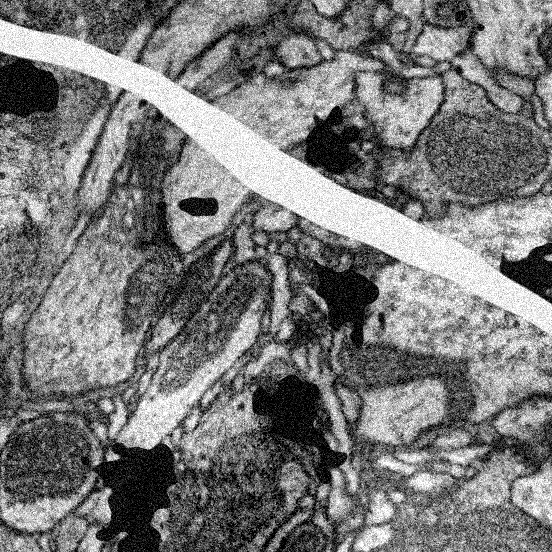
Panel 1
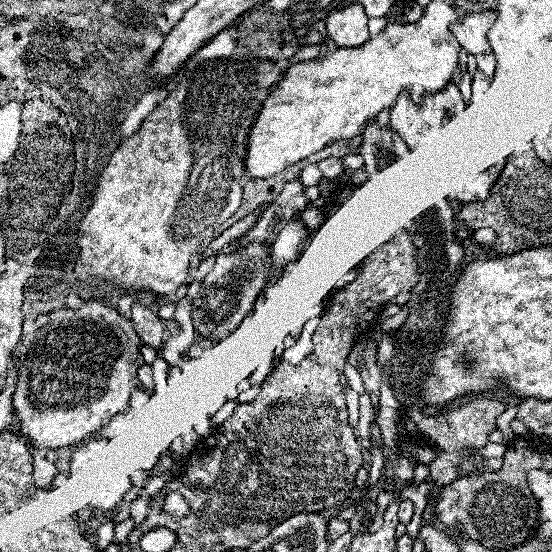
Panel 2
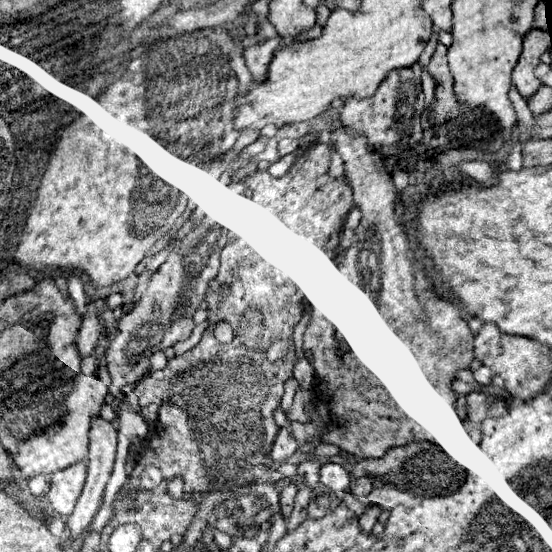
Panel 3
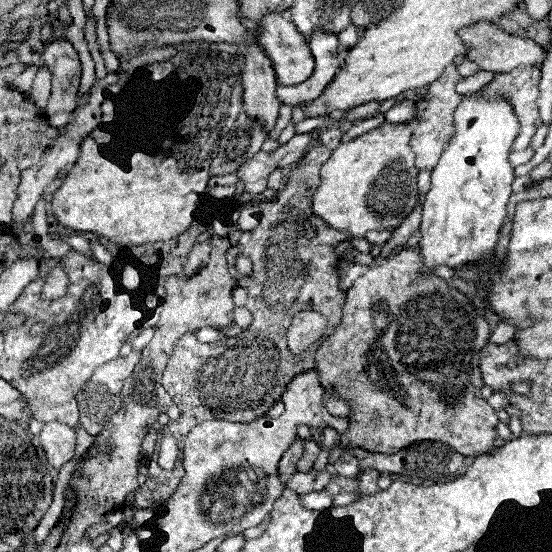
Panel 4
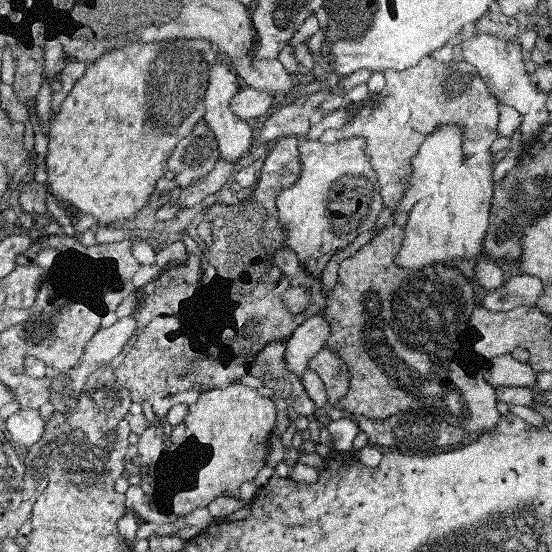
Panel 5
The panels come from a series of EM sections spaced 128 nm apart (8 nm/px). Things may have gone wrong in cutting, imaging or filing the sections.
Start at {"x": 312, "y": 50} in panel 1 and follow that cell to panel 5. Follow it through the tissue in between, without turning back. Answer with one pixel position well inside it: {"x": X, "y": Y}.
{"x": 103, "y": 5}

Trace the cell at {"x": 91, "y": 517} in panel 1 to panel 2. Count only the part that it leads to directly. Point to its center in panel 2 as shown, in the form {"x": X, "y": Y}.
{"x": 226, "y": 296}

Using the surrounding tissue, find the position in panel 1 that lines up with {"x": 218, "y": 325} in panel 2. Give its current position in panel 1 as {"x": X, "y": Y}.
{"x": 188, "y": 380}

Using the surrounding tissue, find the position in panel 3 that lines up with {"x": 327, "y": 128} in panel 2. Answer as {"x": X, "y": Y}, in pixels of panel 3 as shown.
{"x": 282, "y": 108}

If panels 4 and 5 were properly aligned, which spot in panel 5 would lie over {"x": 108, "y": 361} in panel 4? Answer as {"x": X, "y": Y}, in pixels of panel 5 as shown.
{"x": 73, "y": 354}

